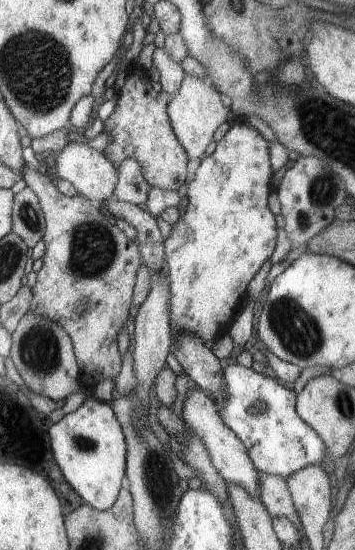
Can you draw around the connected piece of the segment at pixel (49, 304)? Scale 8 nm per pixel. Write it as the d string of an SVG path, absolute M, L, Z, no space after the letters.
M26 166L20 172L21 179L30 188L44 215L45 232L42 242L45 252L42 266L36 272L36 282L31 292L29 311L56 322L70 338L74 358L79 368L79 383L91 392L99 381L115 379L120 371L121 357L117 350L117 333L128 316L138 266L141 265L137 244L115 226L113 216L104 216L96 203L81 195L66 197L51 184L51 176L44 170L36 171Z

